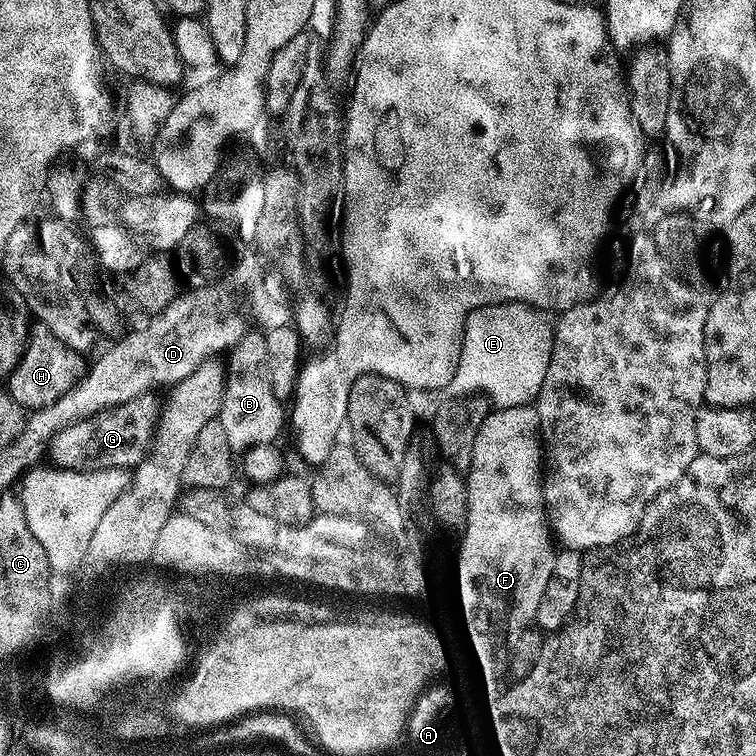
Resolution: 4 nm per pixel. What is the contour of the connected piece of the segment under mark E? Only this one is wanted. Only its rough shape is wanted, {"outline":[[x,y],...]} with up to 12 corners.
{"outline":[[491,304],[464,324],[447,395],[532,404],[553,321]]}

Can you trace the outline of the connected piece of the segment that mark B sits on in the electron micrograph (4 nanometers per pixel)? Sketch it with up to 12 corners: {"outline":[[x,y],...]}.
{"outline":[[263,333],[229,351],[222,422],[232,452],[273,444],[286,408]]}

